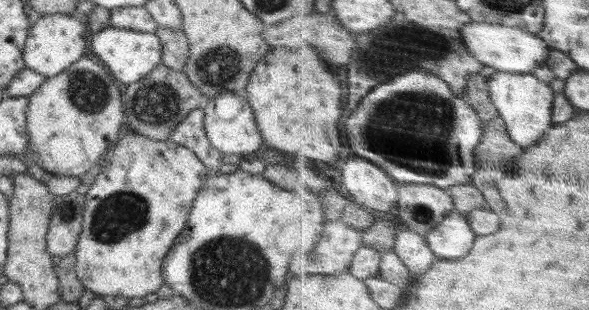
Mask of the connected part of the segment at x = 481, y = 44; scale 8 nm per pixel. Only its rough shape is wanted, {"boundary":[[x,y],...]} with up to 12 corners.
{"boundary":[[491,22],[462,28],[469,52],[499,71],[533,73],[552,46]]}

